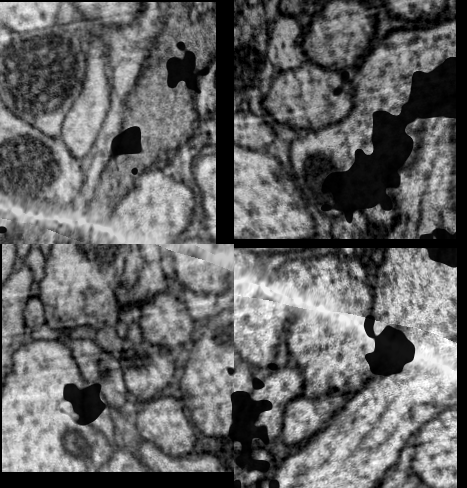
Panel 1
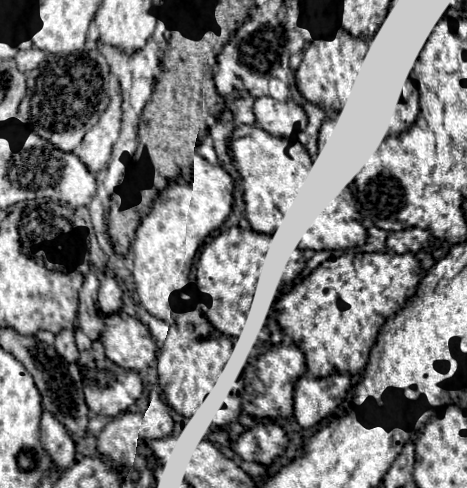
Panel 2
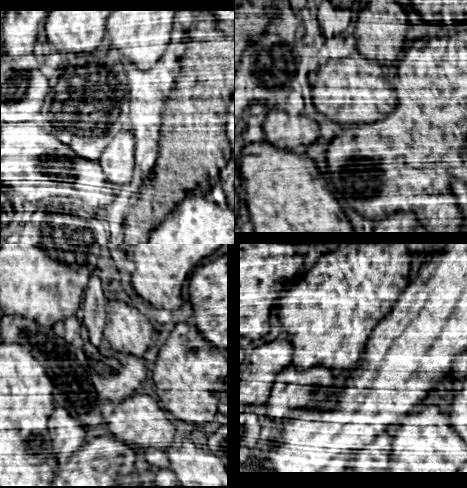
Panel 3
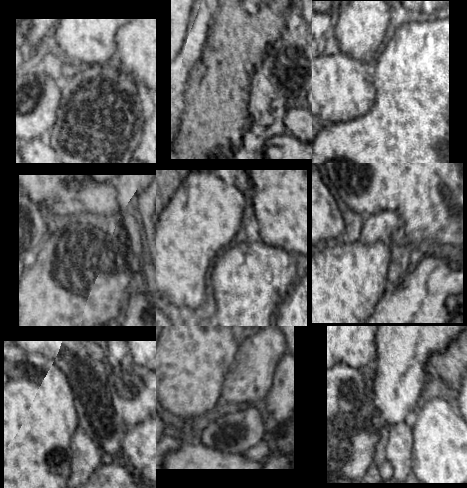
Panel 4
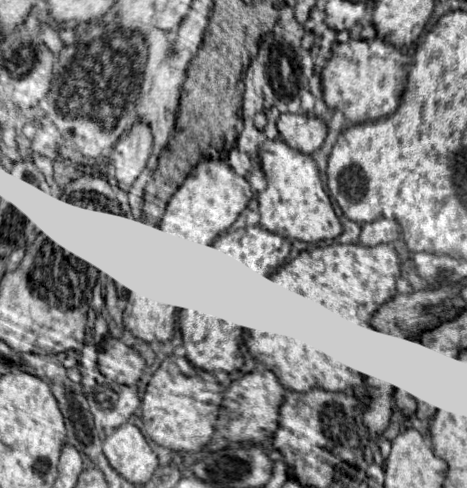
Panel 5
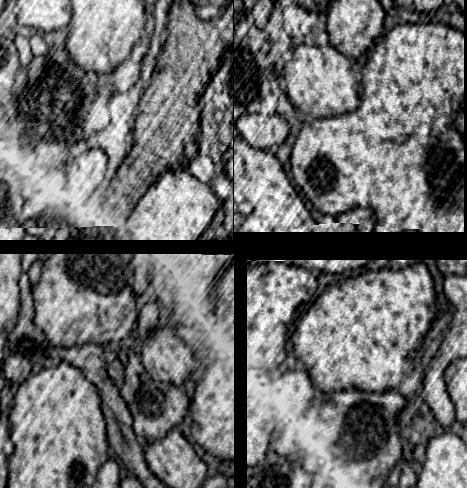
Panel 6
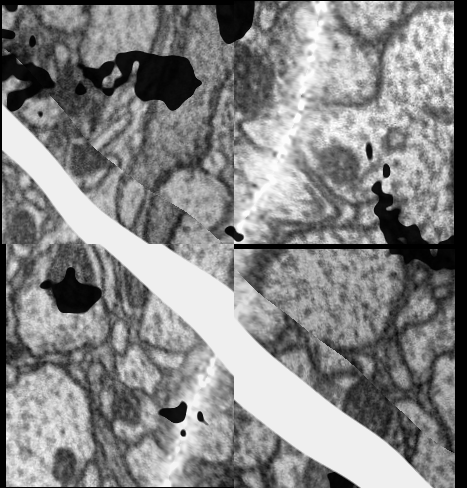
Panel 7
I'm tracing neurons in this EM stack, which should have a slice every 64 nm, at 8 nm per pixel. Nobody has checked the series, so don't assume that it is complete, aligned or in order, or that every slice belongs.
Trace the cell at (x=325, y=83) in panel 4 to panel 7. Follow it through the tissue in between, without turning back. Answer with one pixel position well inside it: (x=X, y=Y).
(x=336, y=67)

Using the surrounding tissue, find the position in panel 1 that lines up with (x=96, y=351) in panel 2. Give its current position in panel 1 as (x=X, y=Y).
(x=135, y=337)

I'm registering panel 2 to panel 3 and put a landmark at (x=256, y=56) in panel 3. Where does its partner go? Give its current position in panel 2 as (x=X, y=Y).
(x=238, y=44)

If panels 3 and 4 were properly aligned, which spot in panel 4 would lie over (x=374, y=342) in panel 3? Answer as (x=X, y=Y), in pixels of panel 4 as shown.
(x=378, y=337)

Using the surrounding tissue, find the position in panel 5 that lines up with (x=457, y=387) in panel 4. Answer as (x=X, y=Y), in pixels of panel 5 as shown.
(x=433, y=413)

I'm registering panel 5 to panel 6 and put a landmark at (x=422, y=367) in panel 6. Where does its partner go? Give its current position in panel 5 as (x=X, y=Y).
(x=397, y=330)

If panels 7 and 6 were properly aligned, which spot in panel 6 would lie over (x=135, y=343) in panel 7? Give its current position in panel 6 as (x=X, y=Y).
(x=165, y=331)

